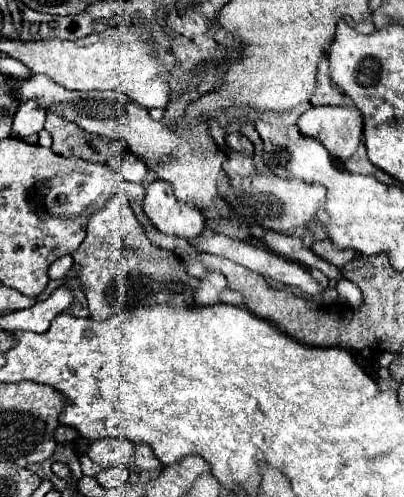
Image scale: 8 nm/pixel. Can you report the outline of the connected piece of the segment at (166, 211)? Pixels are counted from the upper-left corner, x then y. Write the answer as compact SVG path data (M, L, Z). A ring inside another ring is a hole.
M154 180L148 184L144 212L162 234L192 240L200 236L204 228L202 212L192 204L176 200L172 186L164 180Z

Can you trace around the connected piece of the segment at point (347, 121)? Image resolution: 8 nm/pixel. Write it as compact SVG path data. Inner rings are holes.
M314 106L298 118L302 136L316 138L340 160L348 160L362 140L362 112L356 106Z

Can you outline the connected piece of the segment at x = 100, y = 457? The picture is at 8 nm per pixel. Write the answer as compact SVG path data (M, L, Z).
M102 438L92 442L88 456L100 466L126 466L134 454L134 442L120 438Z

